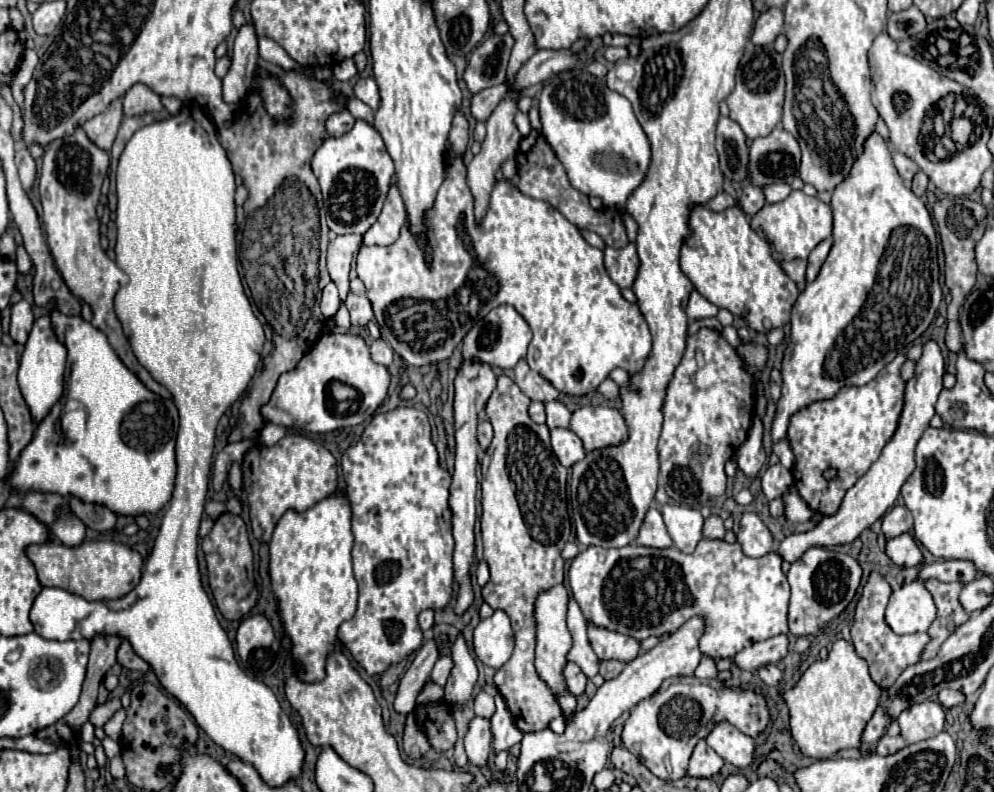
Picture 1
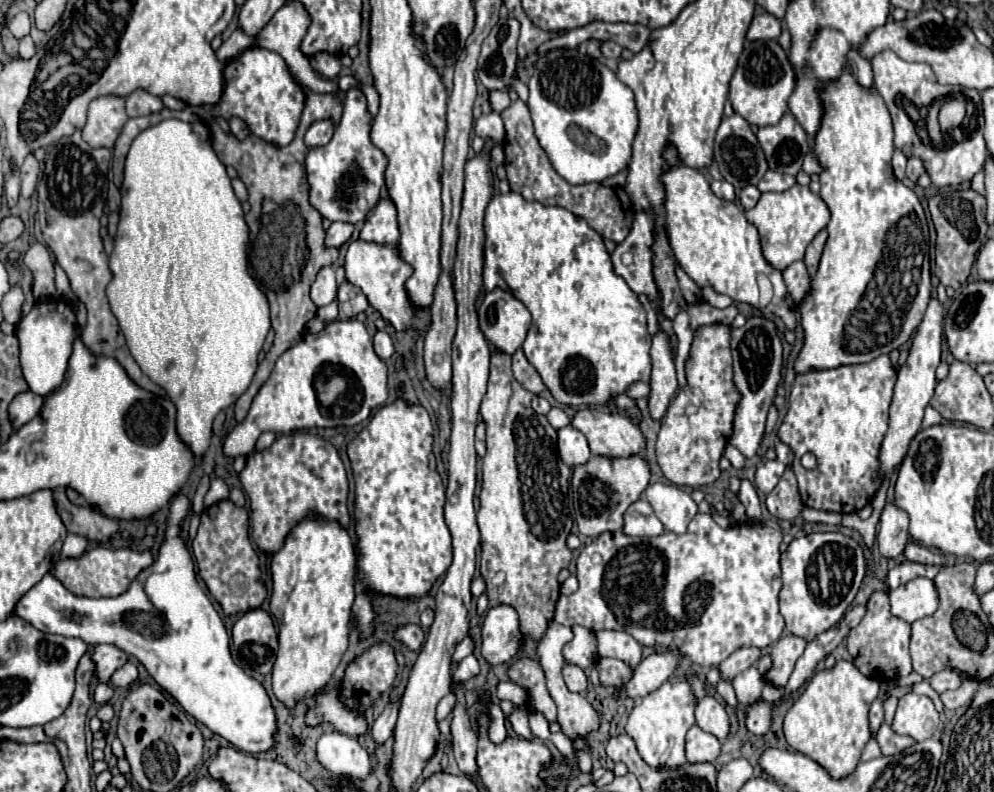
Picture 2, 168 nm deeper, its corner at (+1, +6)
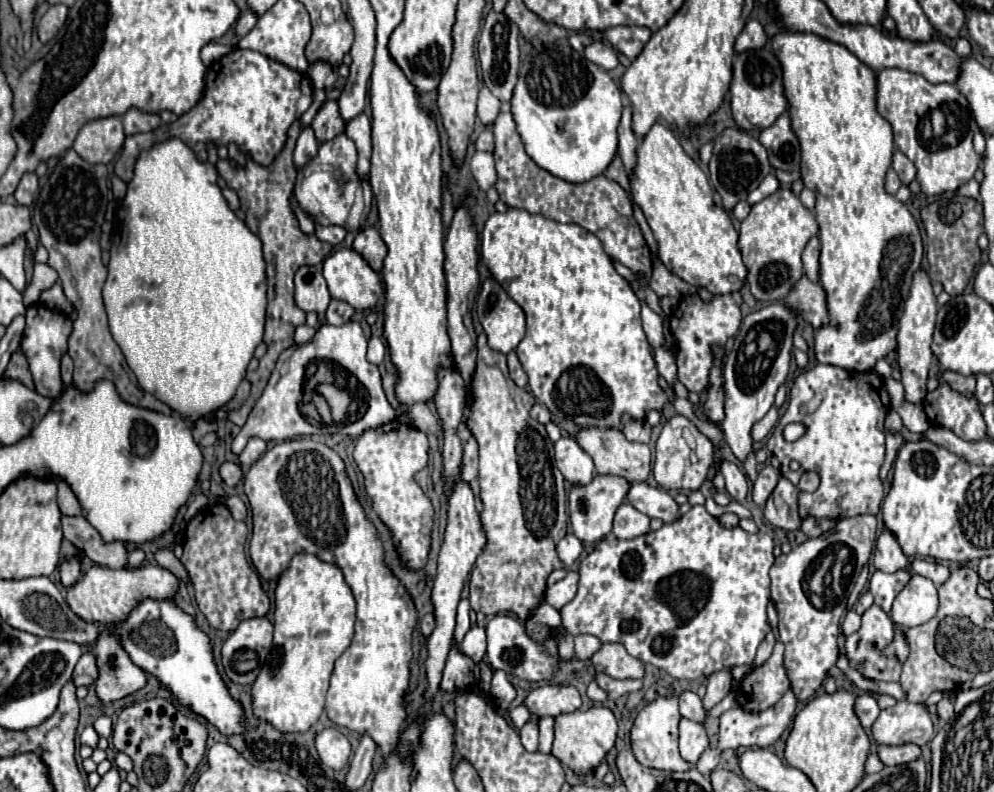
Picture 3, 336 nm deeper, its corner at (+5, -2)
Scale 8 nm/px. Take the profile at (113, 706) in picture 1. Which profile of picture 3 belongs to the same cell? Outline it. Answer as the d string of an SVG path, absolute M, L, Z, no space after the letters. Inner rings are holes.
M101 715L97 721L95 721L95 731L99 733L99 737L105 737L109 739L111 737L111 719L107 715Z

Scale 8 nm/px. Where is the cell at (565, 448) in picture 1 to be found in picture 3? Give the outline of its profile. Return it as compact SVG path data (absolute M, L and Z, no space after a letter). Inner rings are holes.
M561 437L554 443L554 452L554 466L571 485L587 485L593 481L593 459L577 445L573 437Z

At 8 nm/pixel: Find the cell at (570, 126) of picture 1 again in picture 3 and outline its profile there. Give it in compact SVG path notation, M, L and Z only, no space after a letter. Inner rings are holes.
M535 39L529 51L511 97L511 113L525 153L541 169L569 183L585 183L601 175L617 153L621 91L605 69L577 53L567 39L557 39L547 47Z

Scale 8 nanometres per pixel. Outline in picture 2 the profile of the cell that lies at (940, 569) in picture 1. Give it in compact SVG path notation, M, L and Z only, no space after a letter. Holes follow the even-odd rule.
M903 561L897 567L893 567L885 581L889 585L889 589L895 589L915 577L927 577L927 579L935 579L935 575L941 571L941 565L923 565L923 563L911 563L911 561Z

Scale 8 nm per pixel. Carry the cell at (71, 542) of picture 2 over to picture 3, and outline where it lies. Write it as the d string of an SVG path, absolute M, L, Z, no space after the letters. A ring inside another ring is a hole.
M67 559L67 561L63 561L61 567L59 567L59 573L61 573L63 587L65 589L73 587L77 583L79 575L81 575L81 563L79 563L79 559Z

